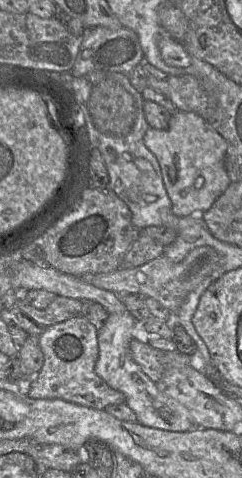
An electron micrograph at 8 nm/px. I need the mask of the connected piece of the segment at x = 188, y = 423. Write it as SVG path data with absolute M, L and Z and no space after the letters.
M128 310L122 314L109 314L105 325L98 331L99 357L95 372L109 387L125 395L125 403L135 412L138 423L171 432L189 431L195 428L189 411L178 401L159 391L156 383L131 356L130 343L133 339L148 343L150 338L149 333L142 333L142 327L138 330L136 319Z

